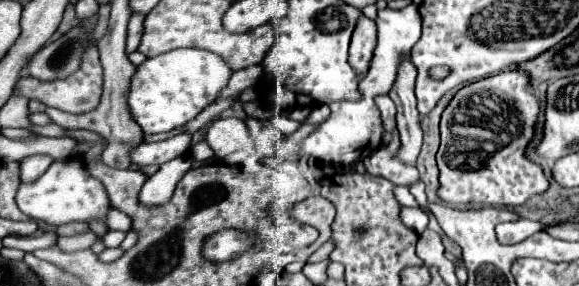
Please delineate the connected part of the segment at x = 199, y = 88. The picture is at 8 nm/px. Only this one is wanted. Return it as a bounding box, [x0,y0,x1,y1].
[127,48,231,134]

